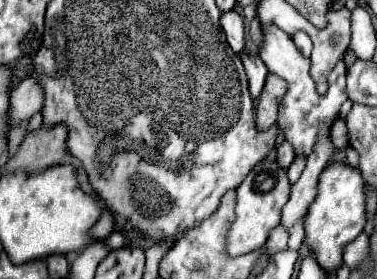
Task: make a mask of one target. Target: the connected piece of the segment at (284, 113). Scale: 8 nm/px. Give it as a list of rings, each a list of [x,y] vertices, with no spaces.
[[[275,27],[267,29],[267,33],[263,35],[261,59],[265,61],[265,67],[269,73],[273,73],[289,83],[289,91],[285,93],[281,107],[279,107],[279,125],[285,127],[285,131],[287,131],[285,137],[293,145],[295,155],[309,155],[315,147],[315,139],[319,139],[319,133],[321,133],[319,129],[323,125],[331,125],[339,113],[339,107],[347,101],[347,95],[345,95],[347,66],[344,61],[339,61],[335,65],[335,69],[328,75],[327,91],[323,95],[319,95],[317,83],[311,77],[309,59],[303,59],[303,55],[299,55],[297,47],[293,45],[291,37],[287,37],[285,33],[281,33]]]

